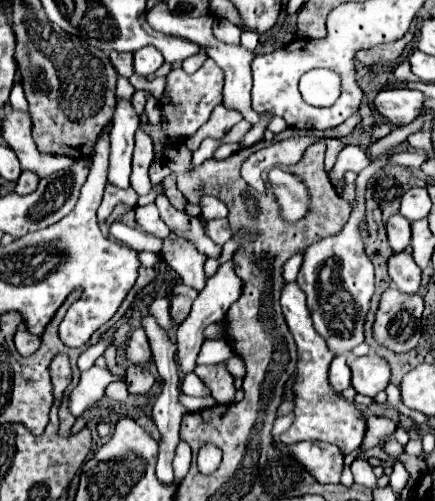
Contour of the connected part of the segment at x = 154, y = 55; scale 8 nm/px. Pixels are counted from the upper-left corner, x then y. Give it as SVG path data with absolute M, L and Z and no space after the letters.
M144 46L144 48L134 52L134 70L136 70L136 74L148 76L148 74L156 72L162 66L162 62L164 62L164 56L154 46Z

